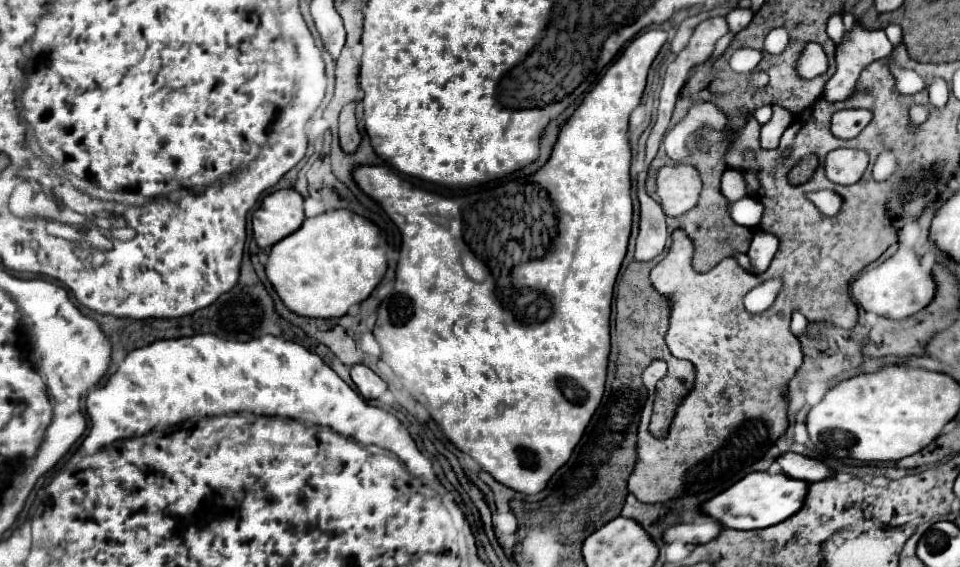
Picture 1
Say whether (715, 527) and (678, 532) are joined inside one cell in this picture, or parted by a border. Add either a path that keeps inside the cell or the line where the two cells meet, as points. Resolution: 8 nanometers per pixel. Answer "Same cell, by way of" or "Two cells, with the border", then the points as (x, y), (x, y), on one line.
Same cell, by way of (696, 529)

